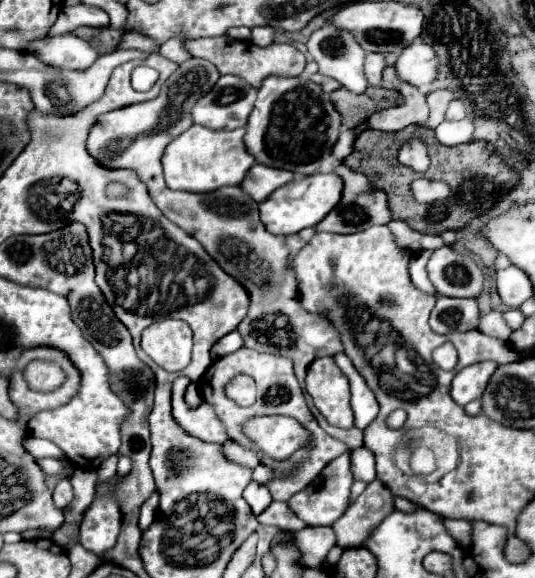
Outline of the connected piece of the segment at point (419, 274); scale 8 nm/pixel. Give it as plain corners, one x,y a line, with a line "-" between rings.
421,250
421,252
415,252
415,254
411,256
411,262
409,262
409,274
411,274
413,284
415,284
419,290
427,292
427,294
435,294
435,288
433,288
433,284
429,282
427,270
425,270
427,260
431,258
431,254
433,254
433,250

